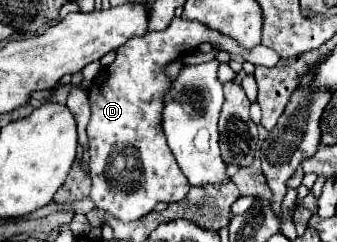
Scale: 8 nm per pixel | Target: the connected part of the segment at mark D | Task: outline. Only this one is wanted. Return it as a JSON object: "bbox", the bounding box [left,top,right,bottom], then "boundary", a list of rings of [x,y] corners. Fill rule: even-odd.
{"bbox":[88,17,280,223],"boundary":[[[176,17],[166,31],[150,31],[144,37],[134,37],[132,41],[124,43],[116,51],[116,61],[100,71],[88,91],[92,107],[92,117],[88,123],[92,177],[90,199],[94,201],[96,209],[130,223],[148,215],[160,201],[182,201],[188,193],[188,177],[180,169],[162,131],[162,109],[164,97],[172,87],[166,67],[174,59],[194,53],[200,43],[210,43],[230,55],[240,55],[254,65],[274,67],[280,61],[280,57],[264,45],[242,49],[232,37],[224,37],[200,21],[184,21],[180,17]]]}

